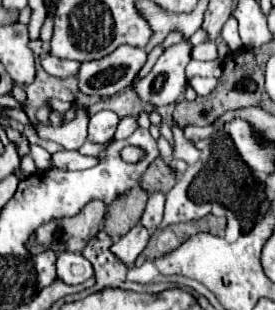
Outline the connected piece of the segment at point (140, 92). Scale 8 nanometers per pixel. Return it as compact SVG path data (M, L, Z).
M181 40L179 44L167 48L155 62L151 72L133 84L139 100L151 104L153 108L175 104L187 88L185 66L191 60L189 52L191 46L187 44L187 40Z

